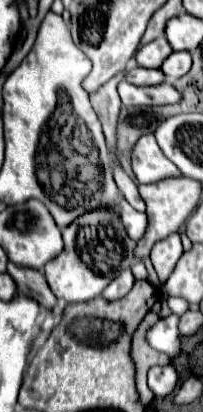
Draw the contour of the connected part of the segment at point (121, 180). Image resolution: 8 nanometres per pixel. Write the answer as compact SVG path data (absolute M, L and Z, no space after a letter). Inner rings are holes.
M115 162L115 170L113 170L113 176L115 176L115 182L117 182L117 188L121 190L121 194L125 196L125 200L139 212L145 212L145 202L141 200L139 196L139 190L137 190L137 184L119 168L119 164Z

